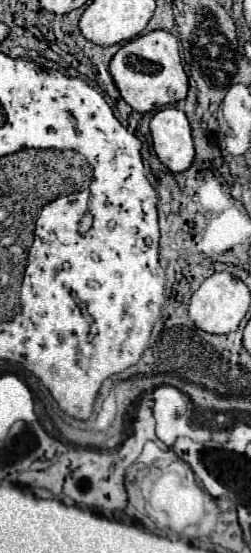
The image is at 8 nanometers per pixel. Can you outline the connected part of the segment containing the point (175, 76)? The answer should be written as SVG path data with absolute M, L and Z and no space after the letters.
M152 31L134 41L128 41L110 61L110 73L122 99L138 113L148 113L164 105L174 105L186 99L188 77L182 67L178 39L168 31Z

